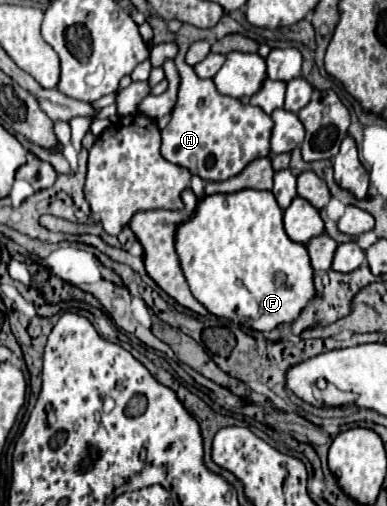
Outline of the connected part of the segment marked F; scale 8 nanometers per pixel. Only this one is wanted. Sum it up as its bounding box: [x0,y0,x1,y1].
[175,190,317,332]

